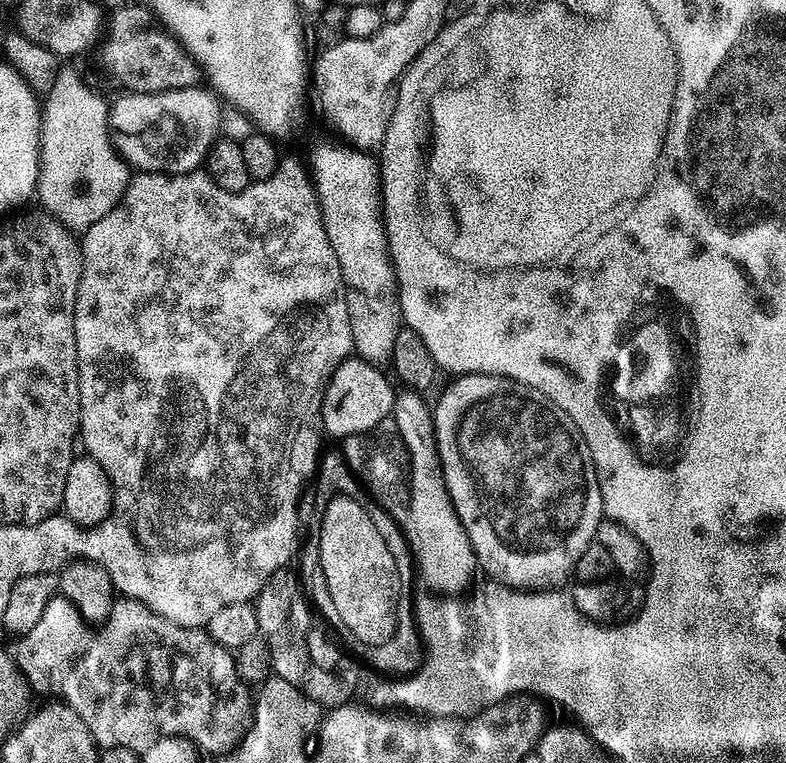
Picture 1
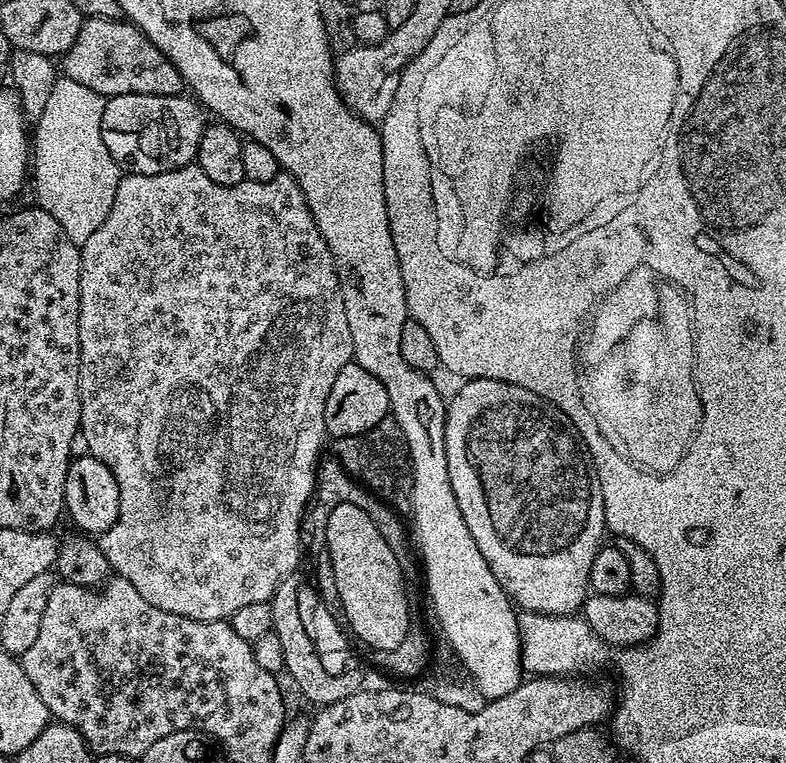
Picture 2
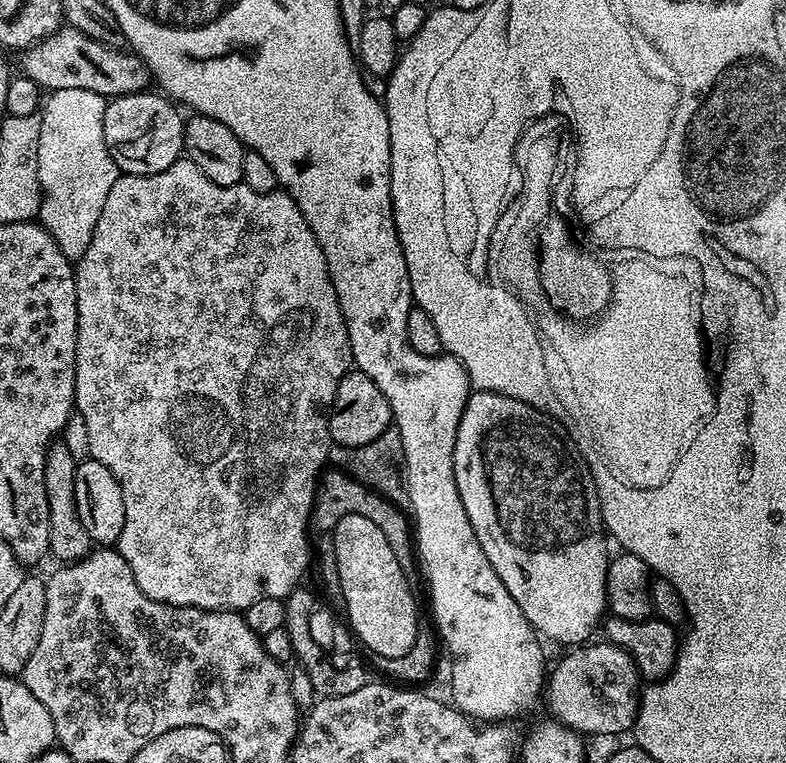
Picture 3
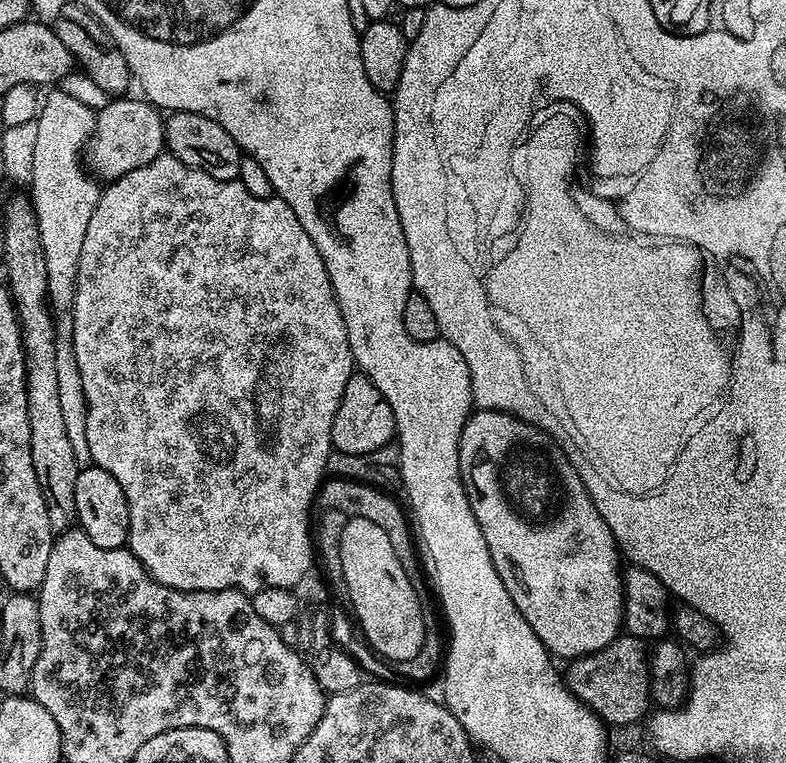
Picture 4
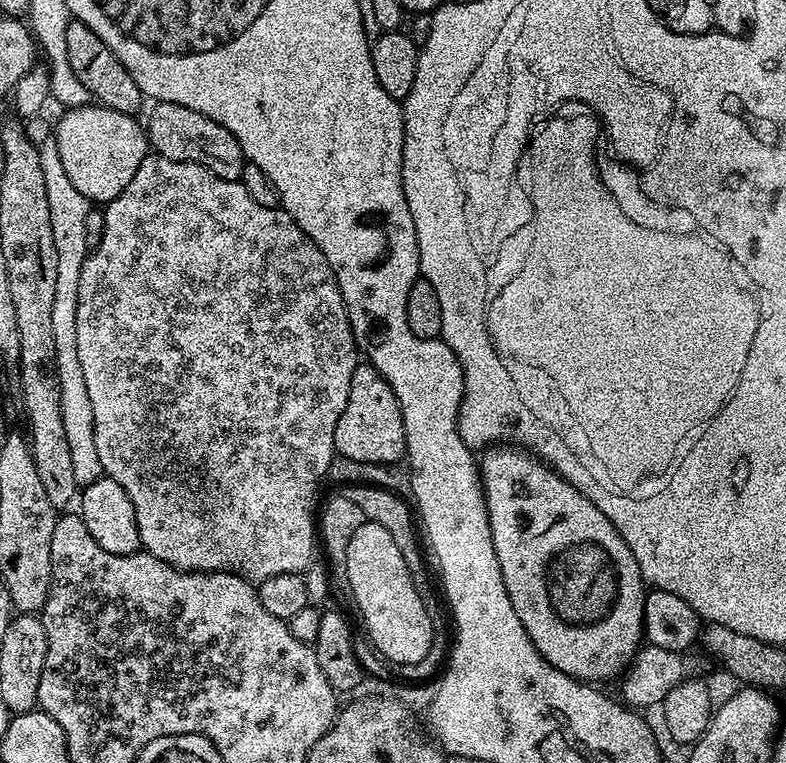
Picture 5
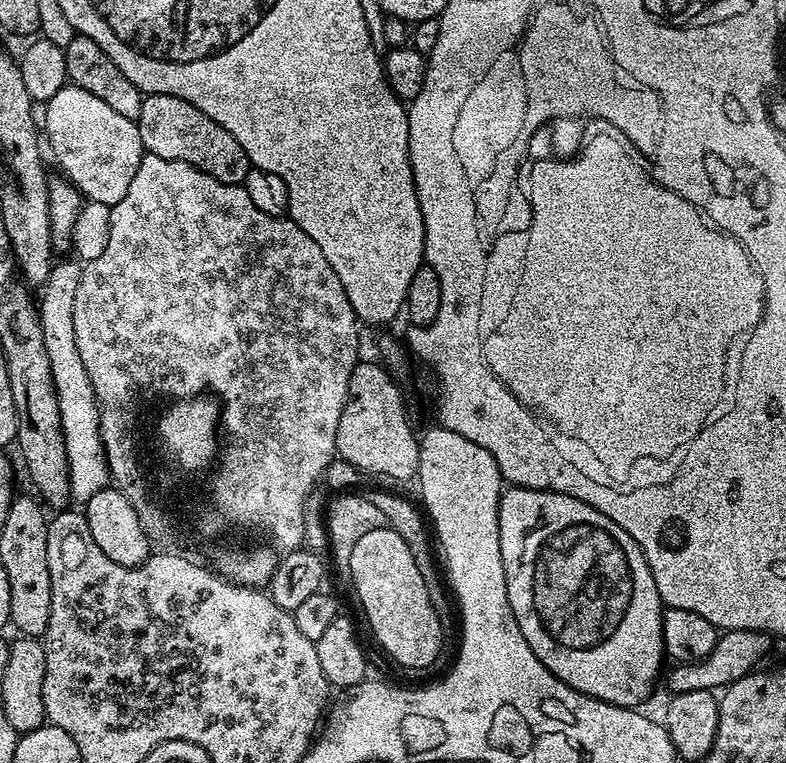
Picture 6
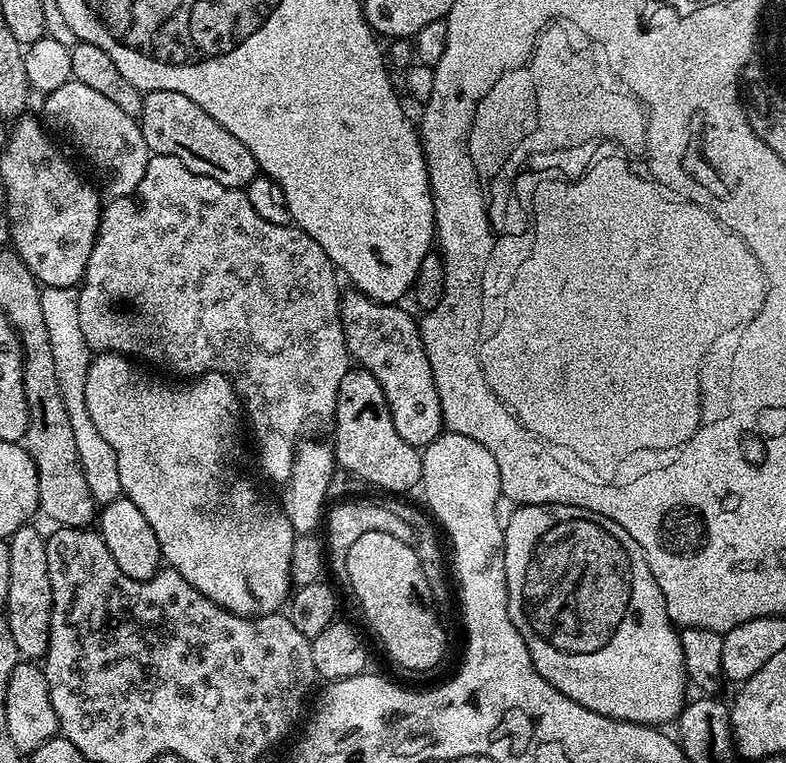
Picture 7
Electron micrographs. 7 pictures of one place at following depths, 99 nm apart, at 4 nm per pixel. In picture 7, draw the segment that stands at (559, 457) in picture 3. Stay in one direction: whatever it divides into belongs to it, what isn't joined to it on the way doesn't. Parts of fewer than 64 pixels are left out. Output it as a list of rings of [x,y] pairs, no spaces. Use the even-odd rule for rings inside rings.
[[[521,504],[511,510],[512,517],[503,525],[508,613],[518,634],[522,634],[522,642],[526,642],[526,650],[530,650],[530,658],[538,674],[542,674],[542,678],[546,678],[546,682],[550,682],[554,690],[562,690],[566,698],[572,698],[586,710],[597,712],[606,718],[653,726],[671,725],[686,703],[682,642],[677,625],[672,623],[670,614],[666,610],[666,598],[662,590],[658,590],[658,582],[654,582],[654,574],[650,574],[650,566],[642,554],[642,546],[638,546],[638,542],[634,542],[634,538],[630,538],[630,534],[626,534],[626,530],[618,526],[618,522],[602,514],[594,514],[594,510],[561,504]]]

